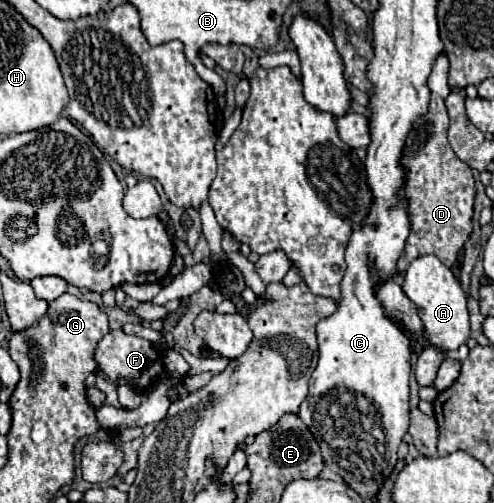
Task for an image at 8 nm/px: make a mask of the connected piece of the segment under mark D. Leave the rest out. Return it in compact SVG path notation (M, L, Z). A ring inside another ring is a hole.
M439 54L433 72L429 76L429 90L431 90L429 110L425 116L415 120L401 160L403 166L407 168L405 194L409 198L411 232L405 244L405 254L397 264L399 272L405 270L407 262L425 254L437 256L449 268L455 266L463 250L463 244L469 240L473 232L475 178L471 168L455 156L447 140L449 118L447 118L445 98L451 92L451 88L447 86L447 70L449 70L449 62L445 54Z

